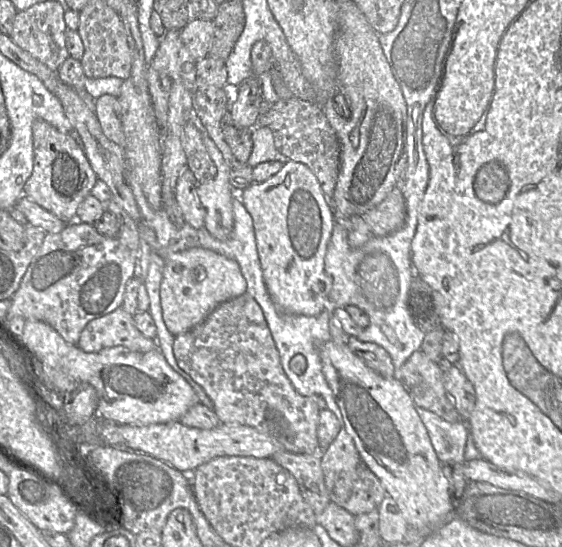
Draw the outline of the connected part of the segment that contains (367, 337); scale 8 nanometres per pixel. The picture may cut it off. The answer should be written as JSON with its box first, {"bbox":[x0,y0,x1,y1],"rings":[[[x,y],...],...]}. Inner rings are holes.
{"bbox":[324,187,425,369],"rings":[[[403,187],[402,193],[406,202],[406,220],[399,230],[384,237],[372,237],[362,247],[352,248],[345,228],[335,222],[324,260],[325,272],[333,280],[328,301],[342,308],[354,305],[367,313],[369,325],[355,337],[361,342],[381,346],[391,357],[395,369],[415,351],[420,351],[425,338],[425,333],[414,324],[407,305],[413,276],[411,243],[418,224],[418,203],[415,192]]]}

